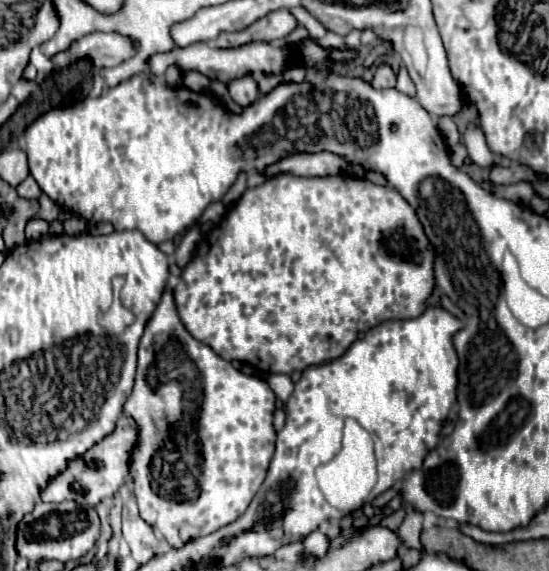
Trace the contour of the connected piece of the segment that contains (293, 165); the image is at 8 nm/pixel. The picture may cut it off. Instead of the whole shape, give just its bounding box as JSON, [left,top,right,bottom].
[263,152,347,176]

